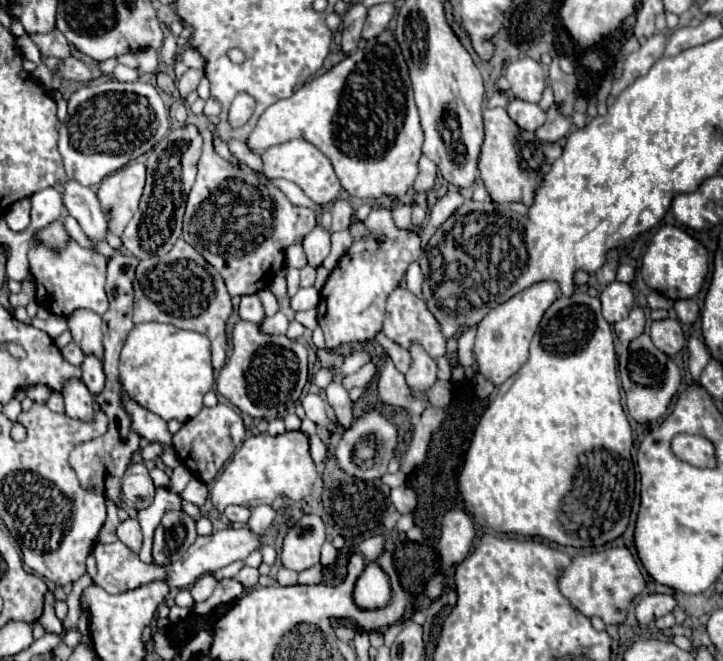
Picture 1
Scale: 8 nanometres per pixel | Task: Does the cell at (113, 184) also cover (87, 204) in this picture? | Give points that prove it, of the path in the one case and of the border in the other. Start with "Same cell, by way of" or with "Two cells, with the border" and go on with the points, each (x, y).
Two cells, with the border (95, 188), (99, 202), (101, 203), (101, 208), (103, 209), (103, 212), (106, 214), (106, 217), (108, 218), (109, 230)

